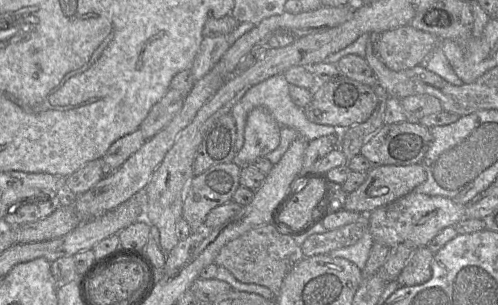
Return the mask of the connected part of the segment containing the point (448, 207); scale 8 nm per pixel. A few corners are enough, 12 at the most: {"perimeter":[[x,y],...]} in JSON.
{"perimeter":[[410,192],[368,214],[373,241],[426,246],[465,205]]}

